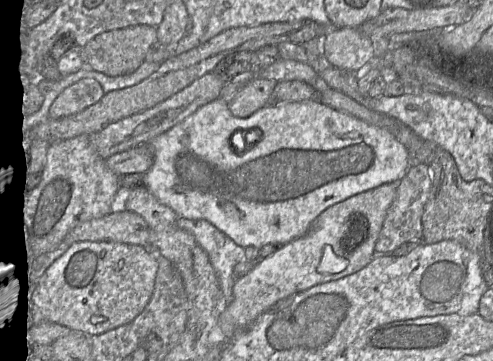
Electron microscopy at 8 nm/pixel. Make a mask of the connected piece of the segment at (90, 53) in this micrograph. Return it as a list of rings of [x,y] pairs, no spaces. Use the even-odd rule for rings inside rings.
[[[137,25],[103,32],[90,40],[81,50],[84,65],[107,76],[121,76],[135,71],[145,62],[148,51],[157,44],[155,27]]]

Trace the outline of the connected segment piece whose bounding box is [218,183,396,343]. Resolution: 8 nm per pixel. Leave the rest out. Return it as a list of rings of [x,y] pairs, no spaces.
[[[385,183],[351,196],[323,211],[315,220],[311,229],[304,235],[279,246],[272,255],[265,259],[259,259],[258,257],[256,266],[244,276],[235,280],[232,299],[219,316],[218,327],[225,337],[225,343],[239,331],[252,324],[277,302],[317,284],[351,275],[368,265],[375,256],[375,244],[395,195],[396,183]]]

